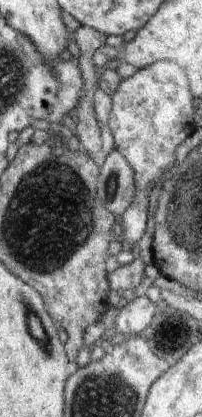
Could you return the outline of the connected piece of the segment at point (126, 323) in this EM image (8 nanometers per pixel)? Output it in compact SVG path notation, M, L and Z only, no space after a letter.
M142 293L131 303L124 303L116 313L116 329L121 333L143 334L154 315L155 306Z

